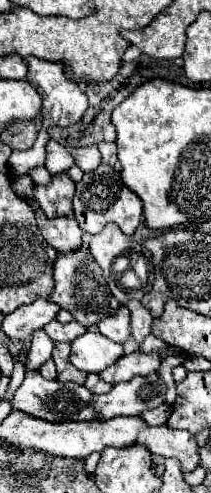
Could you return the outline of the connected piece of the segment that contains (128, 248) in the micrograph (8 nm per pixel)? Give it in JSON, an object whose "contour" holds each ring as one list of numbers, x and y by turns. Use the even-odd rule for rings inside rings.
{"contour":[[108,224,100,234,88,236,88,250,96,264,102,268,108,284,116,284,112,274,114,258,128,252,138,252,142,250,142,246,132,236,126,236,116,224]]}

